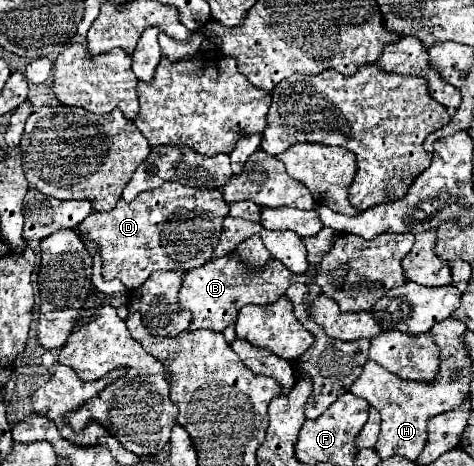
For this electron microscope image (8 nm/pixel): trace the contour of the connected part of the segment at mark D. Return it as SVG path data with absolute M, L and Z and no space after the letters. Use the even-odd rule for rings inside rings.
M169 181L159 189L139 193L131 203L119 199L113 211L93 211L81 223L81 233L99 245L103 279L119 279L129 291L133 291L143 285L153 271L187 271L207 263L219 243L227 213L229 205L223 201L221 191L193 189Z

